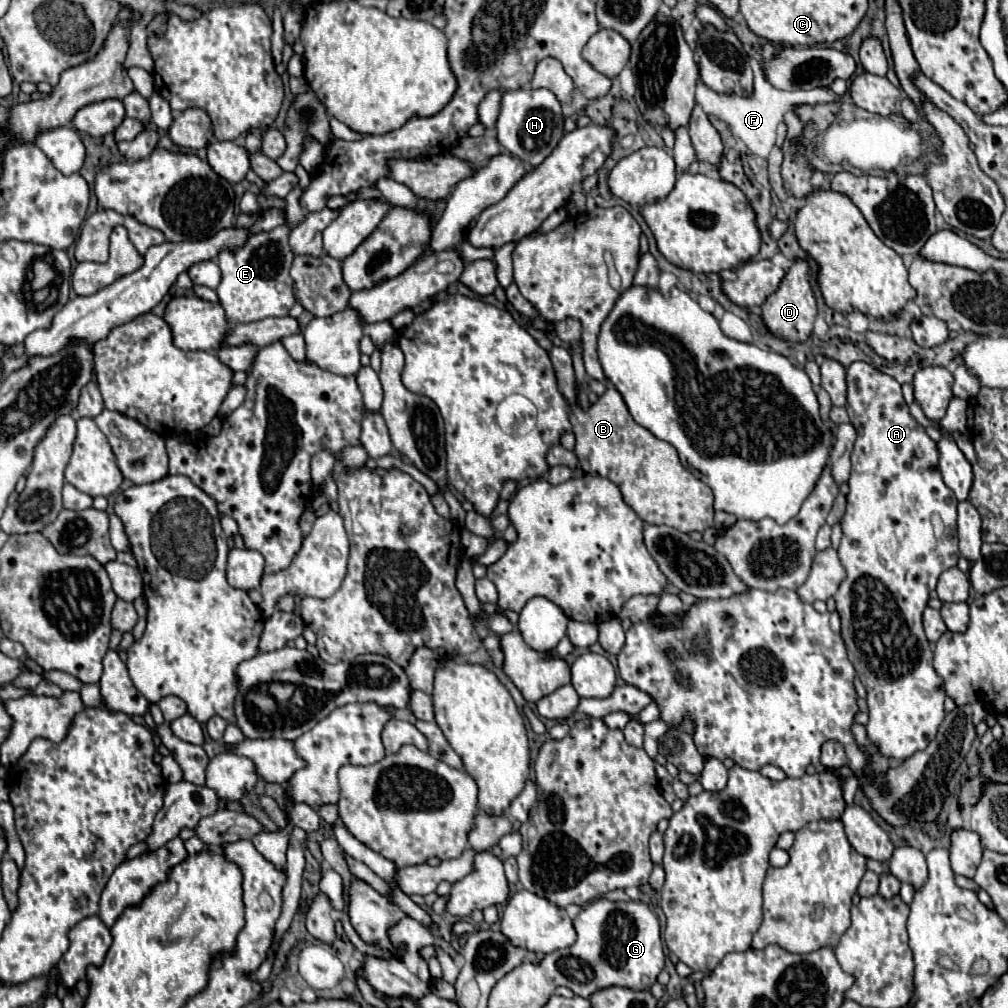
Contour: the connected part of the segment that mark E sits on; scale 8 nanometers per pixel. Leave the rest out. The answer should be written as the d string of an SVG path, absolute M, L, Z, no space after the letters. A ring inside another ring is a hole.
M277 226L271 232L255 234L255 238L249 238L247 246L243 246L235 254L223 250L217 256L217 264L223 272L223 278L215 292L229 324L257 322L263 318L279 318L289 314L291 306L295 304L295 294L293 280L289 276L293 254L287 244L287 238L289 228Z

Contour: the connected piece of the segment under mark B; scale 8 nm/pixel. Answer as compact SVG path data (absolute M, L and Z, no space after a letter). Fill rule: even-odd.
M555 346L551 362L559 380L559 392L569 402L569 420L577 438L575 456L579 466L587 474L597 474L615 482L625 502L643 518L645 524L665 524L679 532L705 532L713 526L713 492L707 484L697 480L681 462L675 448L663 440L657 440L649 430L635 424L621 394L607 382L607 392L601 400L581 408L577 404L577 392L571 384L571 354L563 346Z

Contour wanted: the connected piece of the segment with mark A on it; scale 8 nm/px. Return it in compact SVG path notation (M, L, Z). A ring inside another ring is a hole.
M853 362L847 368L847 412L849 418L857 430L857 440L855 440L855 448L851 452L851 476L849 476L849 494L847 494L847 510L845 516L841 520L841 528L843 528L843 538L841 538L841 546L839 546L839 558L841 564L847 572L845 580L839 584L837 594L835 594L835 602L837 602L837 612L841 616L841 638L847 646L847 656L851 660L851 664L857 670L857 676L861 678L861 682L867 686L867 704L869 704L869 724L867 724L867 734L873 740L875 746L879 746L881 754L889 756L889 758L897 758L897 760L907 760L909 756L913 756L917 750L923 750L935 736L937 730L945 718L945 688L943 688L943 678L935 672L933 668L933 650L929 646L929 640L925 638L923 632L923 610L927 608L927 602L930 599L930 587L936 587L939 576L943 570L957 566L959 560L959 538L957 538L957 498L955 494L951 494L951 490L945 486L941 470L939 470L939 448L937 442L933 442L929 438L929 434L925 432L925 428L909 414L909 406L903 400L901 394L901 384L895 382L893 378L887 378L887 374L879 374L879 370L875 370L873 366L867 366L865 362ZM937 512L945 524L945 530L941 536L935 534L933 526L931 526L931 514Z

